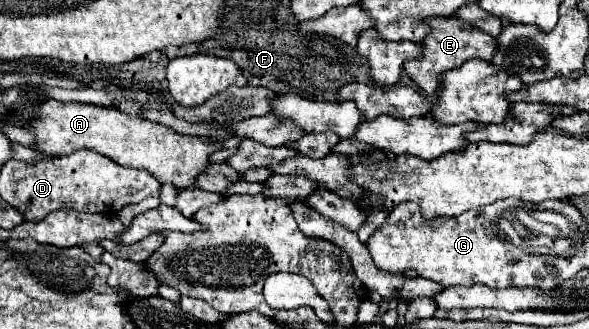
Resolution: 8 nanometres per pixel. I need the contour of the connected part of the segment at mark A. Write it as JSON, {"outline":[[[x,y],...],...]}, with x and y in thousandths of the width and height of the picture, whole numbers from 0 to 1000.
{"outline":[[[78,304],[68,322],[65,359],[48,389],[61,407],[61,456],[71,456],[85,474],[112,474],[136,450],[163,456],[194,492],[204,492],[204,505],[251,517],[272,559],[295,559],[299,571],[329,565],[329,541],[353,498],[353,468],[370,456],[363,438],[346,438],[333,413],[309,413],[268,371],[224,359],[197,328],[136,310]]]}

